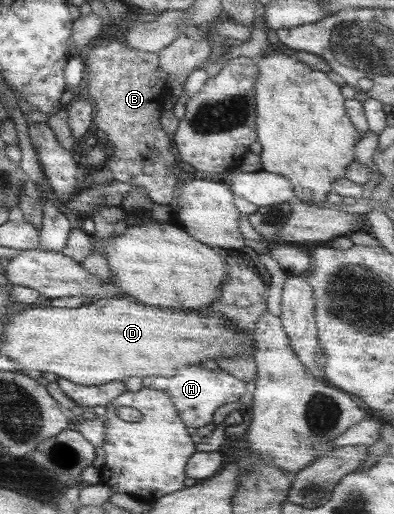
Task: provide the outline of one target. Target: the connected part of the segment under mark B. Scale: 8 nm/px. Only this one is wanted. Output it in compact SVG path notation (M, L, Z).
M103 39L101 44L85 50L82 60L83 81L88 87L88 101L94 108L93 123L113 147L111 157L105 159L105 167L113 179L143 187L151 202L169 206L173 189L179 184L172 174L177 170L177 157L171 136L161 130L158 119L161 101L172 83L159 69L157 54L131 49L117 40Z

